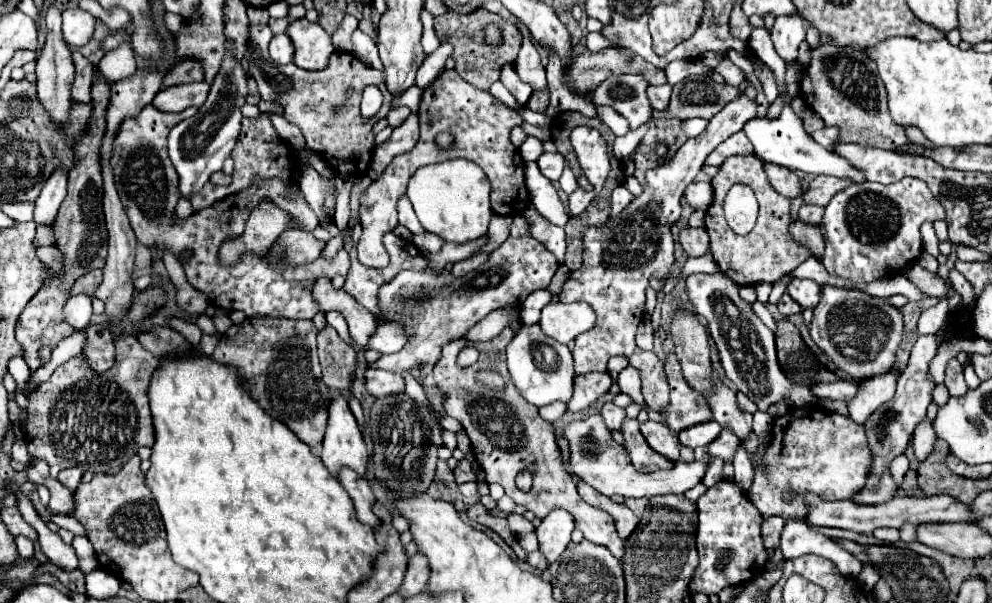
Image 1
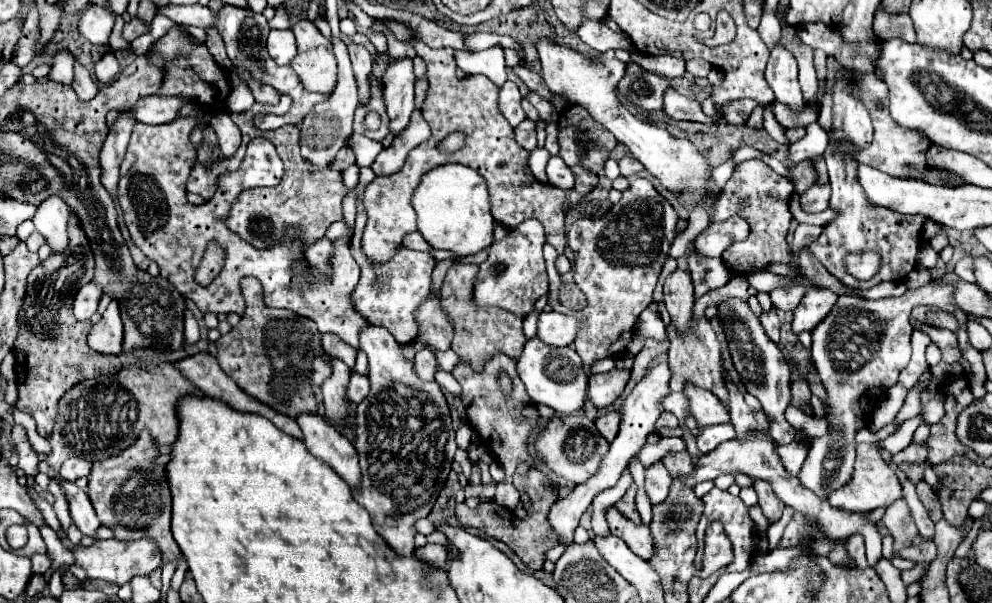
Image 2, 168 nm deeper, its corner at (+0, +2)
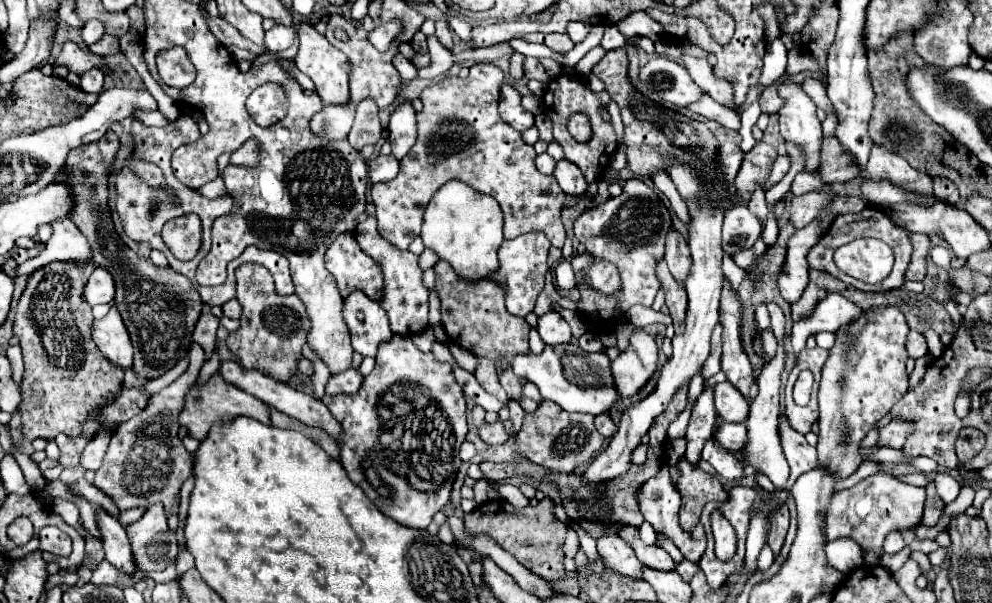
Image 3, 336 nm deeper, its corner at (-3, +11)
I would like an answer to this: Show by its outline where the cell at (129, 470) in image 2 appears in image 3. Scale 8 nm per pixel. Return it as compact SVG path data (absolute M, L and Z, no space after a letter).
M193 343L189 357L189 369L179 379L175 379L163 391L155 393L145 405L145 411L125 421L125 425L117 427L109 443L109 451L103 459L103 465L95 473L95 485L109 497L113 497L119 509L123 511L131 507L149 509L151 505L161 501L165 505L167 515L171 515L175 495L193 471L193 455L183 447L183 441L179 439L181 423L177 421L177 417L185 407L185 397L203 367L203 349Z

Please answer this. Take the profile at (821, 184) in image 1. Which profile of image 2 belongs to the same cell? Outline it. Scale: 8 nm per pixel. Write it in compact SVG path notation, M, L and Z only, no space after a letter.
M814 184L804 194L800 194L800 204L806 212L822 212L828 208L830 200L830 186L828 184Z

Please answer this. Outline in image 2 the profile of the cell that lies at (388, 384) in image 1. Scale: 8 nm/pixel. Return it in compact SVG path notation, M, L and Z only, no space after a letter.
M358 372L352 374L350 384L348 384L348 400L350 402L362 402L370 394L370 380L368 376L362 376Z

